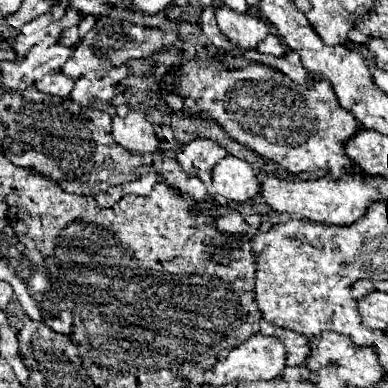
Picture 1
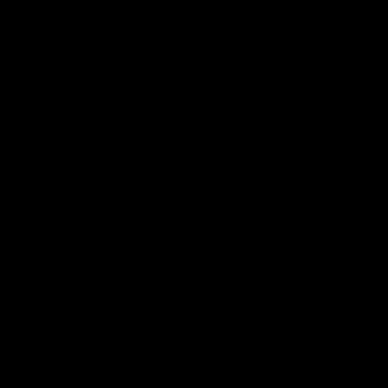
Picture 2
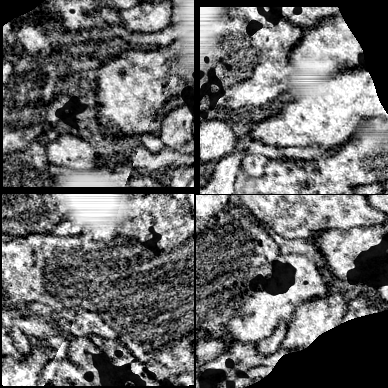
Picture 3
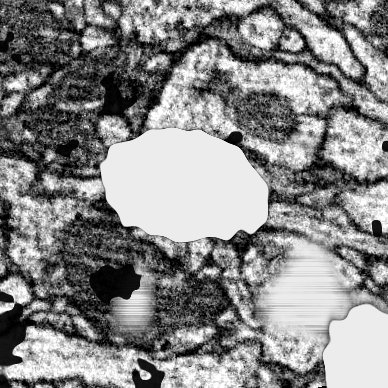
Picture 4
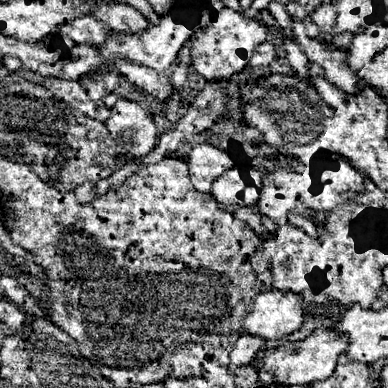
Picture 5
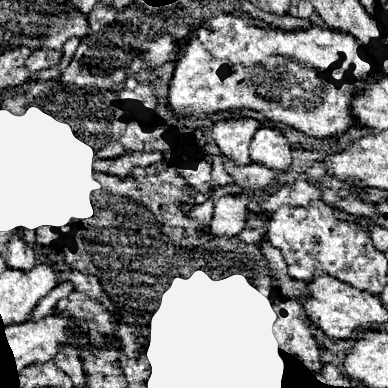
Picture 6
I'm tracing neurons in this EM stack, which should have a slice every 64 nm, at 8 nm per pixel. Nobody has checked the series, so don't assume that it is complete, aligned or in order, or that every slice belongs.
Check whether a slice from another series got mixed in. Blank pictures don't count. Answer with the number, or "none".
none

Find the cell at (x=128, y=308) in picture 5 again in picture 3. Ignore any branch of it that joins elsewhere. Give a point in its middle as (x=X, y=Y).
(x=167, y=281)

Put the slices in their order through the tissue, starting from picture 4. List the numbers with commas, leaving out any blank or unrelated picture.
4, 6, 3, 1, 5

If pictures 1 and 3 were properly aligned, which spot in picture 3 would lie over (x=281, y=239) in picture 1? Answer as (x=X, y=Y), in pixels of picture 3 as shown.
(x=279, y=175)

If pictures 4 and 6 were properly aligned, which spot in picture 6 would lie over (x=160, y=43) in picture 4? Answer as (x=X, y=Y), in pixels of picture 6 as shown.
(x=173, y=16)

